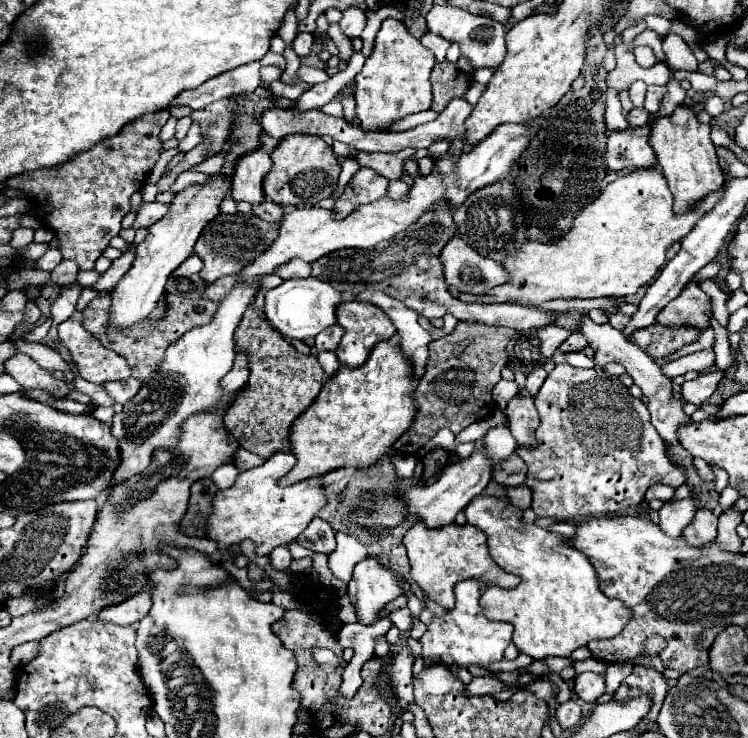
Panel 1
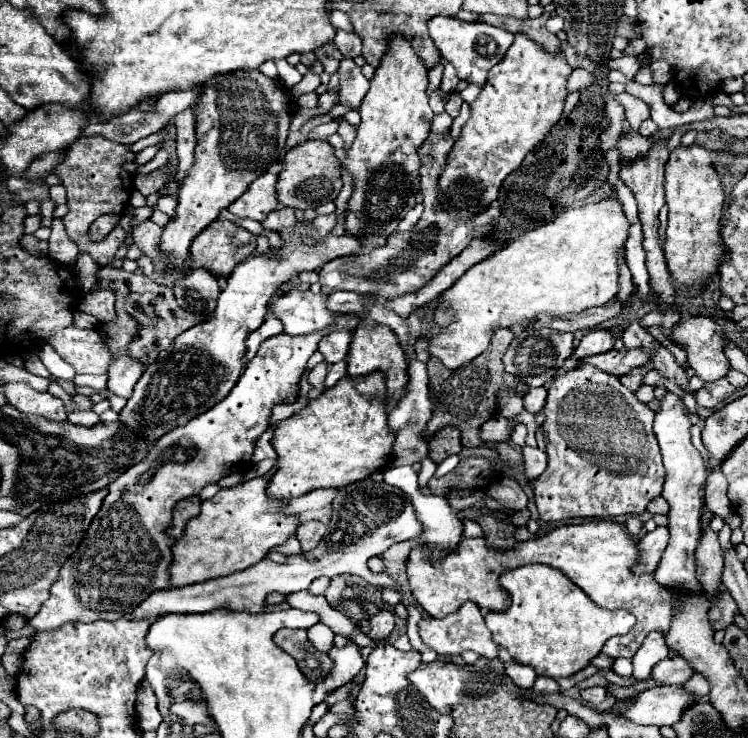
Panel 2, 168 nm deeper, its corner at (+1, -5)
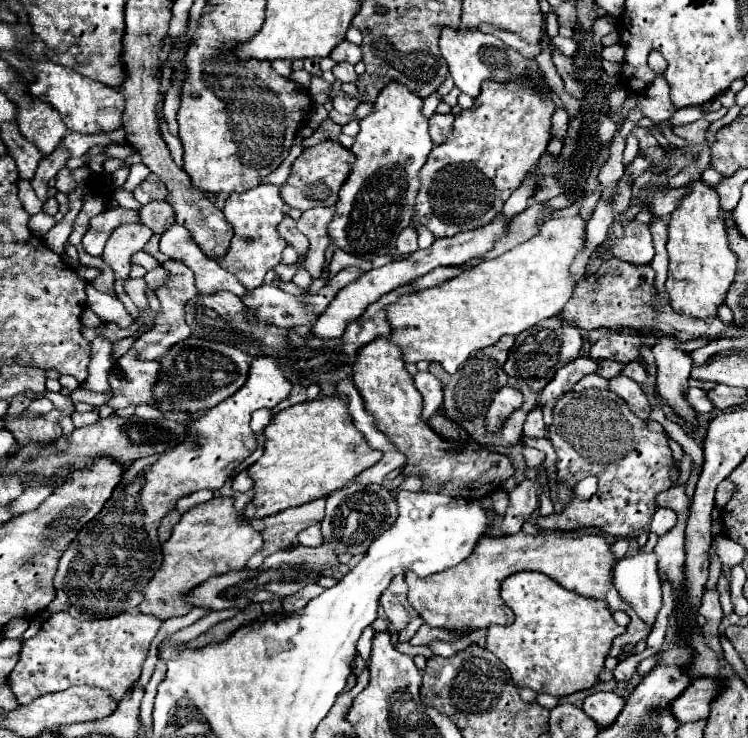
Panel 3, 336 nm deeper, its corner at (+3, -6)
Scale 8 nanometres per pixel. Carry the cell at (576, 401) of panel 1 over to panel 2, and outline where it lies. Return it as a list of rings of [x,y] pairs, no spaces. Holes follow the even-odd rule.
[[[578,364],[564,376],[554,378],[542,412],[546,414],[542,430],[548,452],[548,468],[542,478],[530,482],[542,522],[640,516],[648,502],[662,494],[666,468],[662,466],[662,454],[652,430],[652,410],[638,402],[634,392],[624,388],[616,376],[600,372],[590,364]]]

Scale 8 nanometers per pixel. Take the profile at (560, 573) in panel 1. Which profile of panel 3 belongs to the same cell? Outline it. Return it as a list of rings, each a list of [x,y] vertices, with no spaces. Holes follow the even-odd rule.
[[[520,571],[516,575],[506,577],[502,581],[502,599],[514,611],[516,619],[512,625],[506,627],[504,625],[488,627],[486,649],[492,651],[508,667],[512,681],[516,685],[530,687],[534,691],[544,691],[556,697],[590,689],[596,683],[600,669],[604,667],[604,659],[610,651],[612,639],[626,631],[626,627],[620,627],[612,619],[612,613],[606,609],[604,601],[584,599],[558,585],[554,579],[536,571]]]

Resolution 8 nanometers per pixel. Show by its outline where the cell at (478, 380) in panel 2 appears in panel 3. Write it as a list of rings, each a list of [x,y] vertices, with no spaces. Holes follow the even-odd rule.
[[[502,337],[498,343],[490,345],[490,347],[484,347],[480,351],[476,351],[468,361],[464,361],[458,371],[454,375],[446,373],[440,363],[430,363],[430,373],[434,377],[438,377],[442,381],[442,389],[444,389],[444,403],[442,403],[442,415],[454,423],[458,423],[460,427],[464,427],[470,435],[470,439],[474,443],[478,443],[480,447],[496,447],[496,445],[502,445],[502,447],[512,447],[516,443],[520,443],[520,437],[522,437],[522,425],[524,425],[524,415],[530,411],[532,405],[538,403],[536,399],[536,393],[528,389],[528,385],[520,383],[518,379],[510,379],[500,365],[504,365],[506,357],[508,357],[508,351],[514,343],[514,337]],[[504,385],[512,385],[516,389],[520,389],[524,393],[524,403],[520,409],[516,409],[502,425],[500,431],[496,433],[490,433],[484,425],[484,417],[486,417],[486,411],[492,403],[492,393]]]

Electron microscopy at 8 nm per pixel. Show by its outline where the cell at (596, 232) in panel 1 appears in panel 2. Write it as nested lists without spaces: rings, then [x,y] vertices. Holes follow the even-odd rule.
[[[606,198],[598,204],[568,208],[554,222],[548,222],[544,226],[538,226],[536,230],[520,234],[506,248],[494,252],[490,258],[472,266],[458,282],[454,282],[452,288],[440,294],[434,302],[426,304],[420,338],[428,342],[430,356],[436,356],[440,362],[444,362],[446,368],[456,370],[474,360],[476,356],[480,356],[488,348],[490,338],[498,328],[526,330],[530,322],[538,318],[538,314],[578,314],[582,310],[610,302],[618,294],[616,252],[624,248],[628,228],[630,222],[624,216],[622,204],[614,198]],[[438,308],[452,308],[454,322],[440,328],[438,334],[430,334],[434,328],[438,328],[434,320],[434,312]]]

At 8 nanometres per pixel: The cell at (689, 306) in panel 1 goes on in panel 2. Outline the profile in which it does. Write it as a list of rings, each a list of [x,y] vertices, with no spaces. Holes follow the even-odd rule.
[[[690,316],[686,320],[682,320],[674,330],[672,330],[672,340],[686,350],[688,354],[688,364],[690,368],[696,370],[696,376],[700,376],[704,382],[716,382],[718,378],[724,378],[730,370],[730,362],[724,354],[726,344],[730,342],[728,336],[722,332],[722,326],[708,318],[708,316]]]

